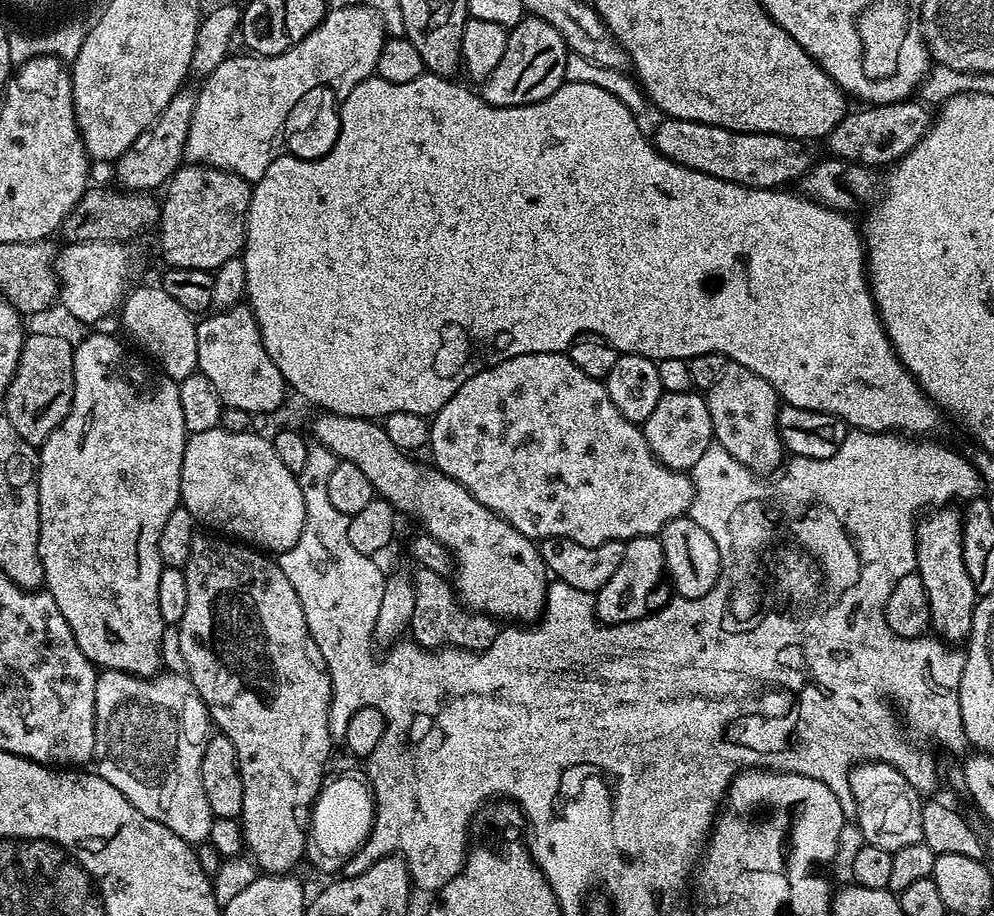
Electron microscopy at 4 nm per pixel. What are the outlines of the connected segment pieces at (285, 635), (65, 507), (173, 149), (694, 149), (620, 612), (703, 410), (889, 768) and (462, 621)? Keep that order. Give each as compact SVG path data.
M200 534L192 542L190 558L183 567L186 574L186 614L182 614L182 622L178 626L180 632L180 656L184 659L183 671L192 685L198 690L202 702L208 707L211 723L216 724L219 731L230 742L234 742L234 750L238 758L238 770L242 774L242 810L238 817L240 830L244 835L244 846L247 855L256 859L259 871L264 874L288 874L296 863L305 859L305 844L313 804L325 783L324 763L332 752L332 728L328 725L328 712L332 706L332 679L328 677L328 667L324 665L322 654L306 626L306 614L302 614L302 602L298 602L298 594L294 586L290 586L290 578L282 574L279 563L269 558L263 551L228 538L217 538L212 534Z
M96 332L85 335L82 343L75 345L74 348L74 398L70 410L66 414L66 418L50 434L50 438L46 438L46 442L39 445L38 448L38 475L36 481L38 482L38 506L40 507L40 533L38 534L38 554L42 562L42 570L44 571L43 587L54 598L54 602L58 602L58 610L62 610L62 618L66 618L66 622L70 626L70 630L74 634L74 642L78 642L78 646L82 650L82 654L86 654L86 658L92 661L93 664L99 666L104 670L111 670L113 672L129 672L132 676L141 678L151 678L161 671L160 665L160 643L164 640L164 631L166 625L162 614L158 614L158 578L160 577L161 562L158 554L158 538L162 538L162 526L166 526L166 518L170 518L173 510L181 507L180 502L180 487L182 486L182 458L184 457L184 447L188 445L188 432L185 431L182 416L182 405L179 402L179 388L177 381L170 379L164 373L155 368L152 369L150 365L143 364L138 357L132 352L127 352L118 341L112 336L103 336L102 333Z
M185 86L176 92L174 98L170 98L166 110L162 110L156 121L115 161L114 180L121 189L145 194L156 190L152 188L163 189L185 163L184 147L190 134L190 118L194 118L196 105L196 92L190 88Z
M661 119L656 132L651 133L650 139L660 153L675 164L686 168L696 168L702 174L710 174L714 178L729 180L747 188L783 189L791 182L799 181L801 176L808 173L814 163L814 155L803 140L793 140L790 136L775 136L765 132L731 132L718 126L710 126L693 120Z
M636 536L632 540L627 541L624 545L622 563L619 564L618 570L614 570L610 582L606 582L606 586L602 586L600 591L595 593L594 607L596 610L596 619L601 624L629 624L635 620L641 620L650 611L648 603L652 600L652 591L659 586L660 579L665 579L665 576L666 569L664 567L662 542L656 536Z
M696 390L665 392L658 406L654 406L654 414L644 420L642 427L650 450L674 472L687 473L714 442L707 399Z
M861 762L852 769L848 781L856 798L854 823L864 835L863 843L891 853L902 850L902 846L921 843L925 801L916 787L893 764Z
M417 567L412 576L412 585L416 591L414 614L410 625L411 639L421 648L464 648L468 652L481 652L494 642L501 625L485 612L473 612L460 603L453 585L434 570Z

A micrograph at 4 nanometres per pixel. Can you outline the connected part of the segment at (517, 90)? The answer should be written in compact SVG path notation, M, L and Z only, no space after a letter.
M525 15L523 19L516 25L511 25L506 50L502 53L502 62L498 62L498 66L494 66L492 73L479 85L478 94L490 106L513 108L519 104L537 104L539 100L550 98L550 94L554 94L554 90L558 90L566 82L564 75L570 49L565 44L562 34L558 34L558 30L550 26L550 22L537 16Z

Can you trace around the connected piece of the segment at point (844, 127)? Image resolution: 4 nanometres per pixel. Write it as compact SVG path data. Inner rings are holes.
M915 99L899 100L893 104L860 106L857 112L849 111L826 137L833 157L862 164L865 168L879 169L879 164L891 166L906 155L929 130L929 109Z

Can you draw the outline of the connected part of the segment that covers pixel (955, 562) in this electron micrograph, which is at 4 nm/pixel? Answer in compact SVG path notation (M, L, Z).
M952 506L944 507L948 508L929 511L916 528L914 570L922 578L922 586L926 586L926 598L930 598L931 631L945 642L964 642L972 629L978 593L974 590L974 582L970 582L970 574L966 574L966 562L962 558L964 522L961 513L957 509L955 512Z

